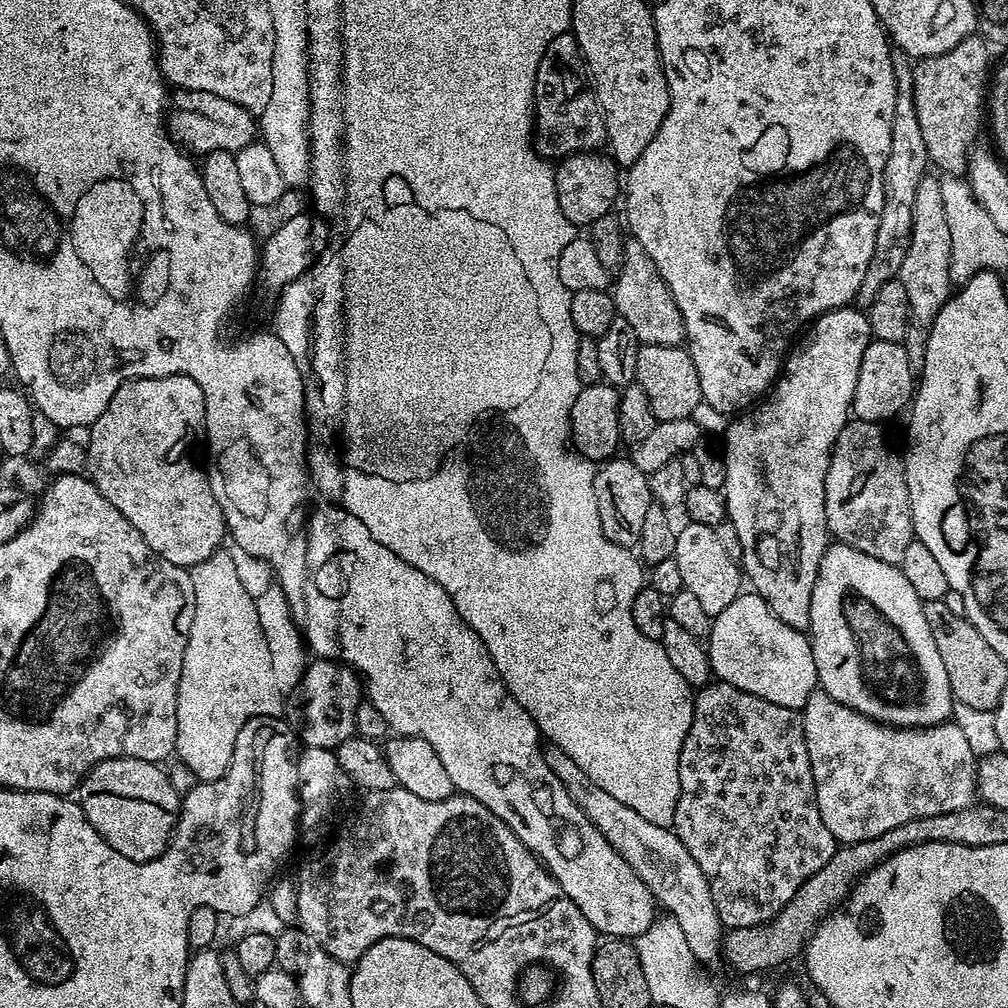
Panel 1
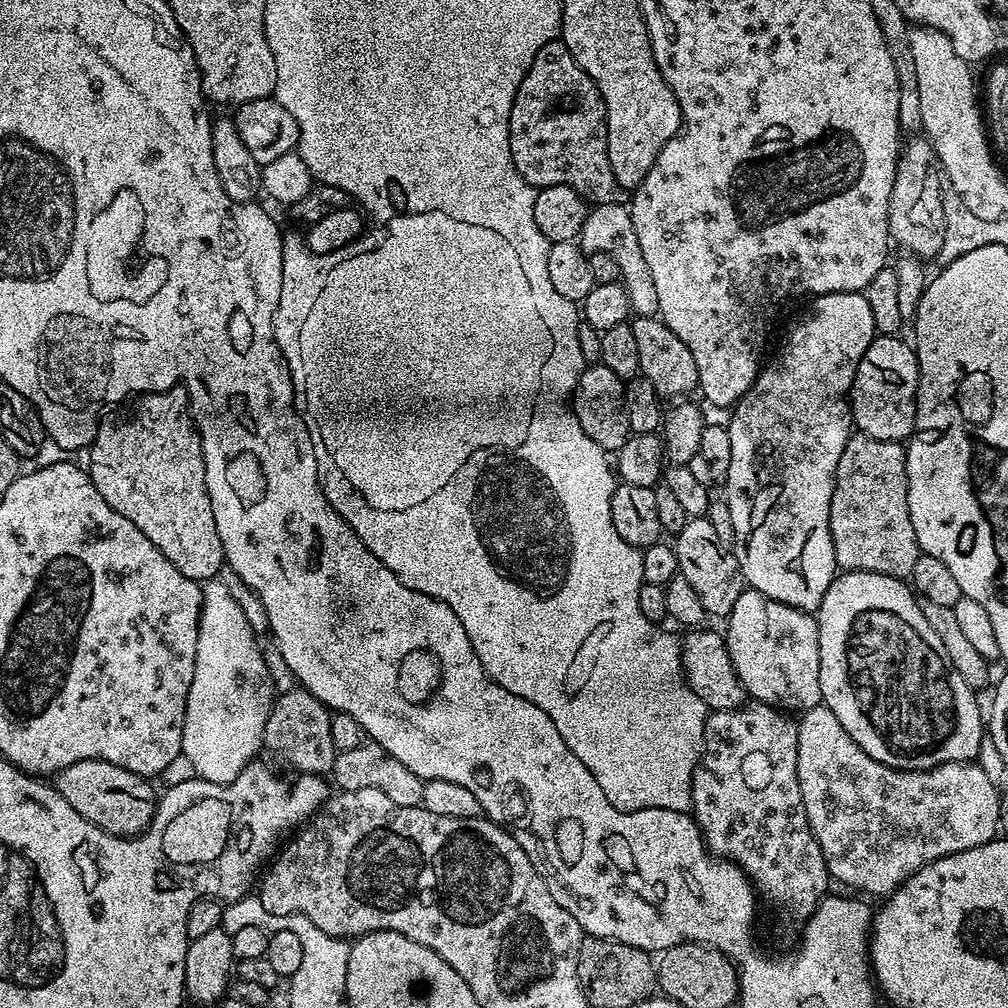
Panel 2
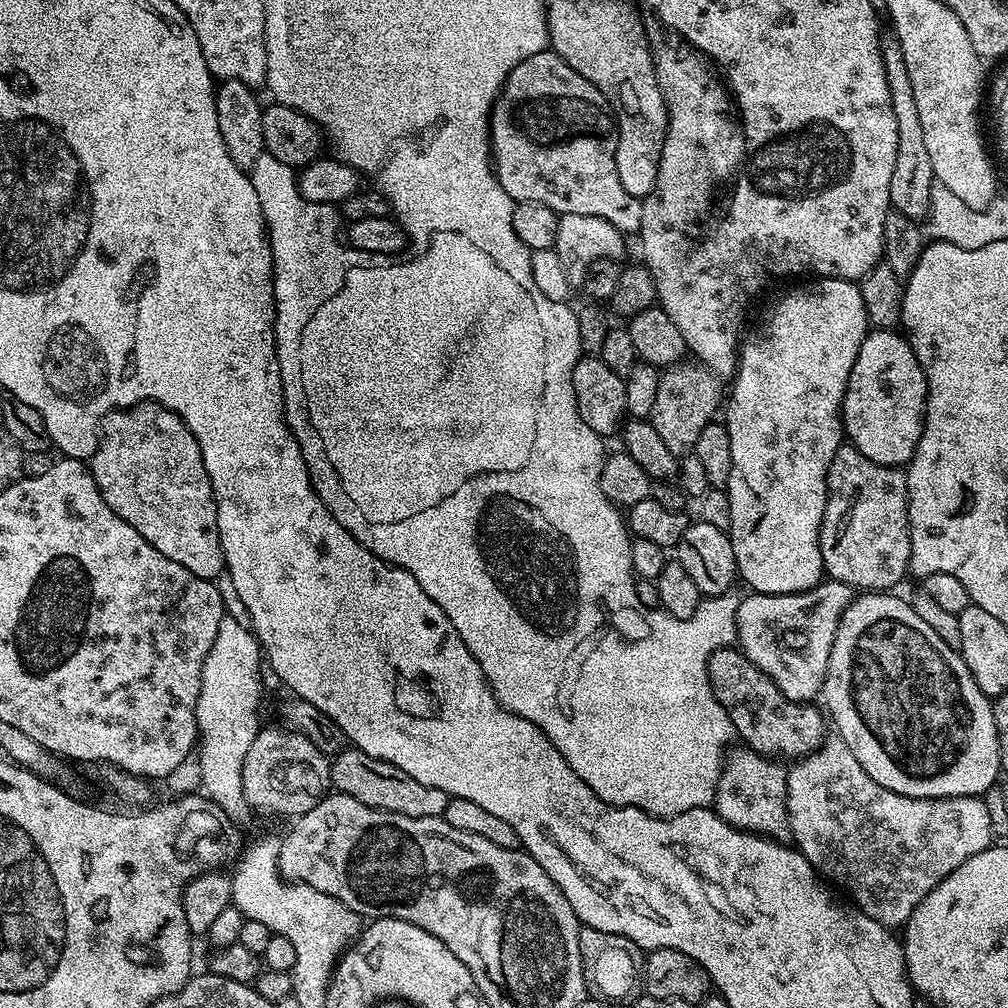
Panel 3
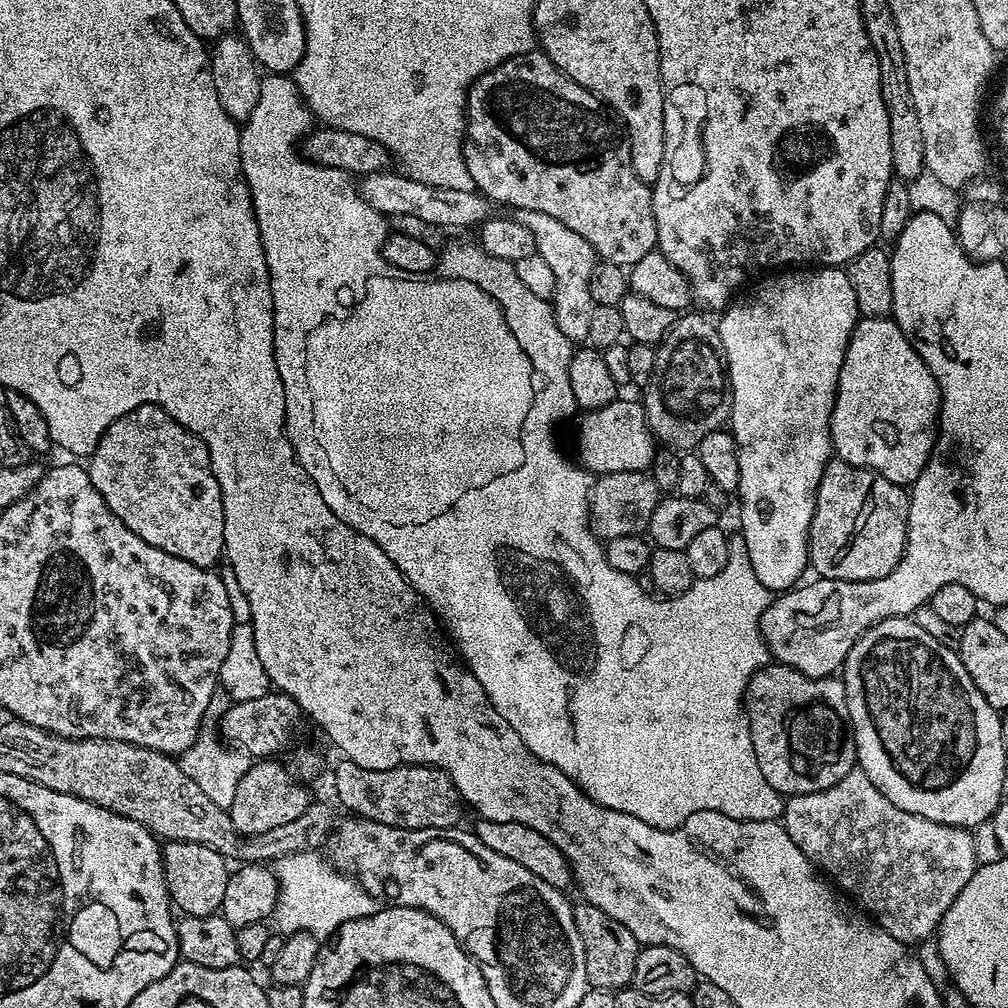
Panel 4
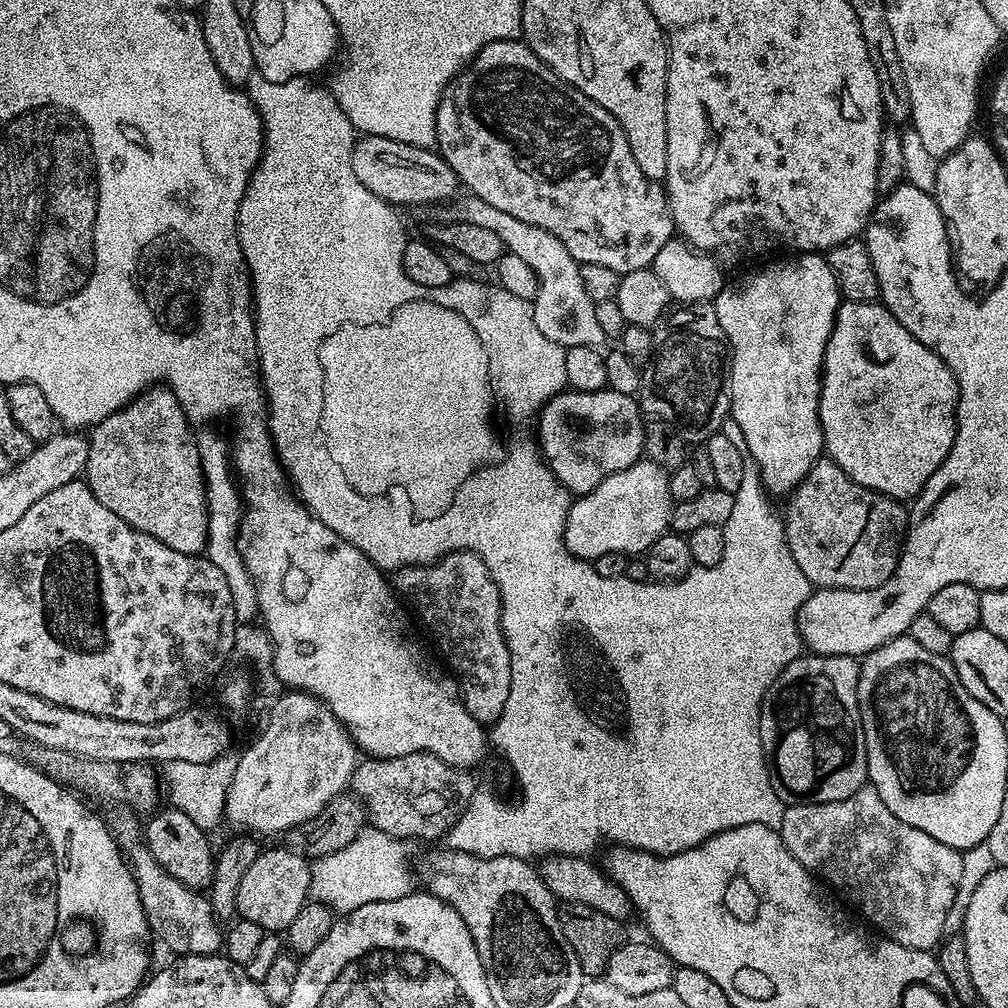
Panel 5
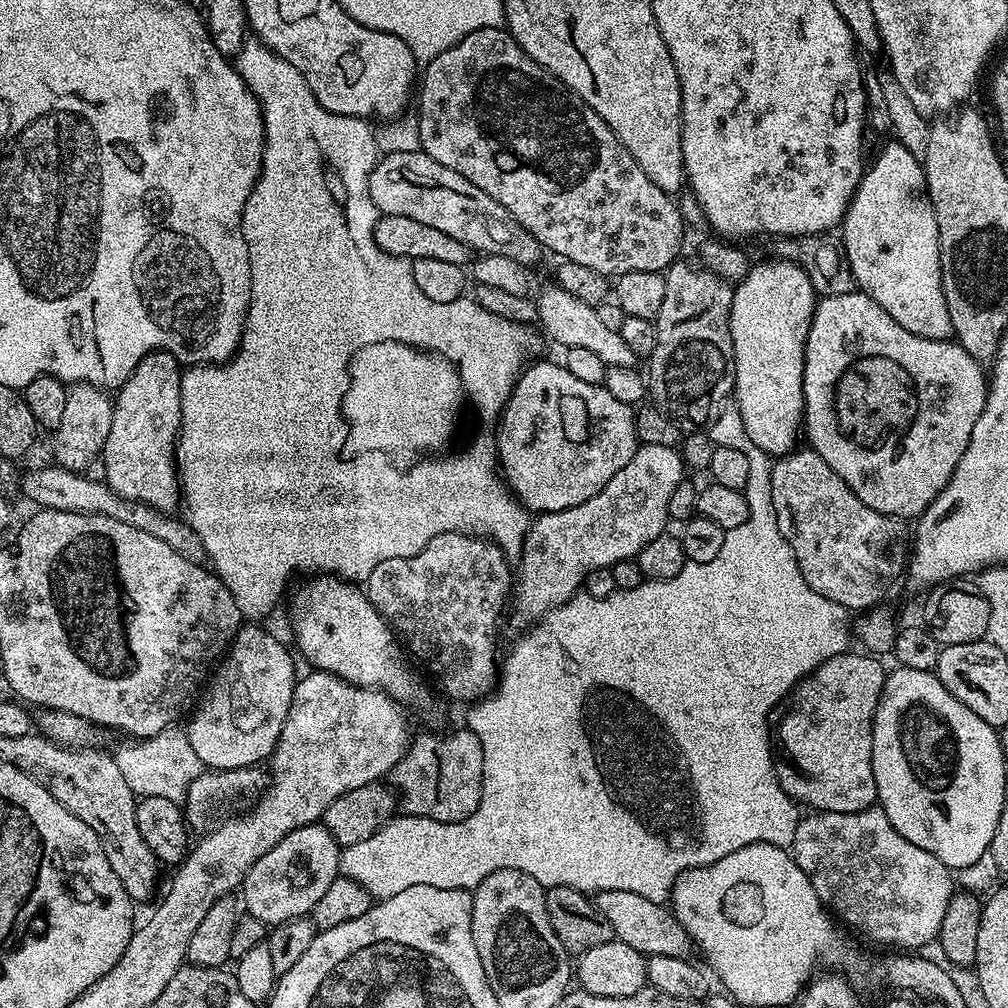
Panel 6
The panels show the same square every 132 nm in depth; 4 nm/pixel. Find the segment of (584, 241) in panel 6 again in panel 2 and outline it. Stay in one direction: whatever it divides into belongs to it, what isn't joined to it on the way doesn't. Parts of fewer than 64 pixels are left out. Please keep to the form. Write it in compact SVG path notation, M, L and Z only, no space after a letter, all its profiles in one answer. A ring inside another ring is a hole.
M557 38L546 42L546 46L542 46L542 50L534 54L534 62L530 62L530 70L526 70L526 78L522 78L518 86L518 94L514 98L508 121L510 158L514 158L518 174L522 174L529 186L537 190L550 186L570 186L593 205L614 204L625 199L626 190L614 178L614 170L610 170L604 99L598 86L594 86L594 82L581 70L578 62L574 62L563 40Z

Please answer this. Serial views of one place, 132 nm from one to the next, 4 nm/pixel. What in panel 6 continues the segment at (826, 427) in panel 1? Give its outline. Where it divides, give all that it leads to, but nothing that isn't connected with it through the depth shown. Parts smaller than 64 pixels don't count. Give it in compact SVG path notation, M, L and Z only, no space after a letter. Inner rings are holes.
M771 258L765 264L753 263L746 278L732 289L730 306L730 338L734 346L734 403L742 414L742 426L750 434L750 442L758 446L766 455L779 458L788 455L797 447L796 435L801 435L804 423L804 343L812 325L812 315L818 297L806 270L789 260Z

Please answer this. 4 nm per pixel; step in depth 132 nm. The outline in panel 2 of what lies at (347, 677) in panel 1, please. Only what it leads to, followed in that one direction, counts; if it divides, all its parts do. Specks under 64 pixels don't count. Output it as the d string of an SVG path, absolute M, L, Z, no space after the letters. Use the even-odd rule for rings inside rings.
M294 686L289 692L281 692L275 697L266 718L263 747L285 756L297 768L297 773L331 773L337 753L334 738L330 738L331 721L332 712L323 701L307 689Z

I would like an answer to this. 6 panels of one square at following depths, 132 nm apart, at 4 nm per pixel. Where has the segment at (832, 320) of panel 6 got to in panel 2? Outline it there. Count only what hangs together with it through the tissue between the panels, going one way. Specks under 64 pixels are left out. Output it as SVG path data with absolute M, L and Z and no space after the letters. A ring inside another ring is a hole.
M899 335L882 336L870 342L866 354L858 362L850 393L850 415L857 433L879 440L907 441L916 425L916 391L918 362L911 343Z

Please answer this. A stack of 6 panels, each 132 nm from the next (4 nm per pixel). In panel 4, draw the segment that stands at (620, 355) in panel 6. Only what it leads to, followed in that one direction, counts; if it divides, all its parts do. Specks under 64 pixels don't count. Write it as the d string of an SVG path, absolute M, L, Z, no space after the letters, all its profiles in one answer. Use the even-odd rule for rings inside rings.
M392 171L369 172L361 179L364 181L359 181L358 184L360 197L370 206L374 206L374 210L378 210L385 218L391 218L394 214L411 214L442 230L466 228L470 224L479 226L489 219L489 201L475 190L454 190L446 186L434 186L418 182L404 175L403 171ZM519 209L514 219L522 222L526 230L534 236L536 255L546 258L550 270L554 270L556 292L551 298L552 313L558 322L558 330L566 334L573 342L584 342L588 339L588 314L592 299L588 293L590 270L598 263L596 251L582 238L582 234L574 234L570 226L562 226L558 218L550 218L550 214L538 214L538 210ZM580 340L580 341L579 341Z

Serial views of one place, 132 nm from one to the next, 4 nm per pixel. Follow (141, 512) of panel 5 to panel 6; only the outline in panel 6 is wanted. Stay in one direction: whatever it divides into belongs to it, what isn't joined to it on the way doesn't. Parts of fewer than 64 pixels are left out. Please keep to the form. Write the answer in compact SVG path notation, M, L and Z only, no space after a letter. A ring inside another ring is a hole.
M151 352L138 362L130 378L121 384L114 396L113 421L106 437L102 453L103 479L122 498L135 504L145 504L159 512L169 514L177 511L181 503L180 478L176 475L176 437L180 433L182 418L182 386L180 377L182 365L169 352Z

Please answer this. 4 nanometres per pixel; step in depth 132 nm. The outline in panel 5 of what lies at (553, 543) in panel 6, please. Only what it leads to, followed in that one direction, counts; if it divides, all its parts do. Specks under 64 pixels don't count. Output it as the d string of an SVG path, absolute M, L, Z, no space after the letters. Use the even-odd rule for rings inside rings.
M642 458L618 474L610 474L585 496L576 496L566 514L564 544L580 560L594 561L602 554L622 552L632 558L647 553L659 536L669 531L674 501L668 472L653 460Z

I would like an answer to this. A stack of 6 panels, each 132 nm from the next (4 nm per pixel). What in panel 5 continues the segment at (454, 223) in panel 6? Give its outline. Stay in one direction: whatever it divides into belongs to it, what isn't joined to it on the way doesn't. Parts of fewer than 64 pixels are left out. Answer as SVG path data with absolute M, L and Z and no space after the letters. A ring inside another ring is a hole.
M361 135L352 148L352 165L358 182L362 182L370 194L393 206L440 204L443 200L451 201L457 195L458 181L454 170L450 170L439 151L432 148L410 146L406 142L394 142L381 136Z

